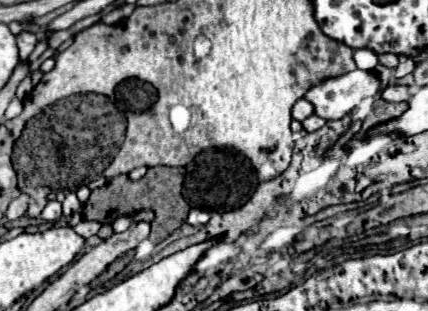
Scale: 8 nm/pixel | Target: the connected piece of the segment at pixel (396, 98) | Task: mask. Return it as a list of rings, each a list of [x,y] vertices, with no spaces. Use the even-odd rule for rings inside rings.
[[[386,86],[386,90],[382,92],[382,98],[386,102],[406,102],[410,98],[408,86]]]

